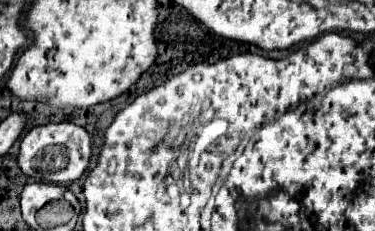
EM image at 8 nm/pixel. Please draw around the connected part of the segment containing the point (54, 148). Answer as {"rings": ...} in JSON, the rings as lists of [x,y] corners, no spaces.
{"rings":[[[62,121],[62,123],[48,123],[30,129],[22,139],[18,165],[26,175],[34,179],[66,185],[84,175],[84,171],[90,165],[90,157],[92,157],[92,135],[84,127],[72,121]]]}

